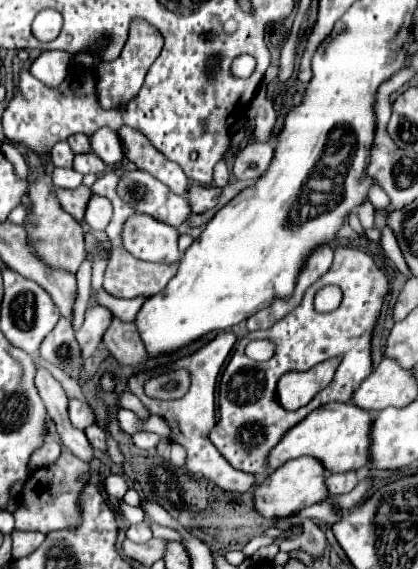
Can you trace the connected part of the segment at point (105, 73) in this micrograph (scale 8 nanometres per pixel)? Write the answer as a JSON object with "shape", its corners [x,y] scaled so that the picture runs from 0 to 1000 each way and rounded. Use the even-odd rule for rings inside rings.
{"shape":[[[318,33],[313,47],[309,47],[309,69],[304,69],[289,97],[275,107],[237,111],[230,155],[234,181],[244,192],[299,188],[299,181],[309,181],[328,167],[328,160],[342,149],[352,121],[385,93],[385,83],[390,83],[390,69],[385,69],[385,58],[376,54],[376,47],[356,44],[347,33]]]}

